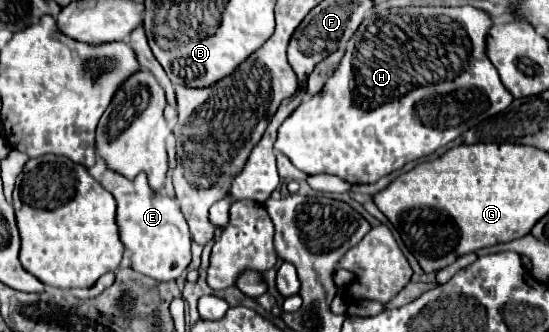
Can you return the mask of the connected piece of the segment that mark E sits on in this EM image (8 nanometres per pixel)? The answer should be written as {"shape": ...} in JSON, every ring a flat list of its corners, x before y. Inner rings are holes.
{"shape":[[106,170,102,186,112,192,118,202,116,222,122,244,132,252,132,268,158,282,178,280,190,264,190,232,176,202,166,194,152,192,144,174,138,174,130,182,124,176]]}

